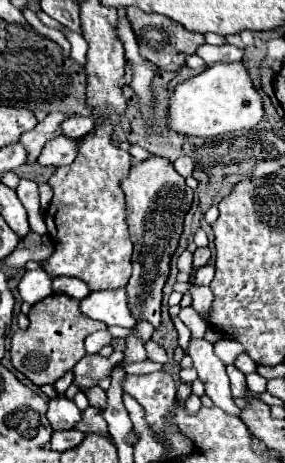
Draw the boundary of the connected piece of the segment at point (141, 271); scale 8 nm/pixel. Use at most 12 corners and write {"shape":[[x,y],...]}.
{"shape":[[159,156],[121,186],[133,242],[125,288],[137,322],[159,328],[193,190]]}

